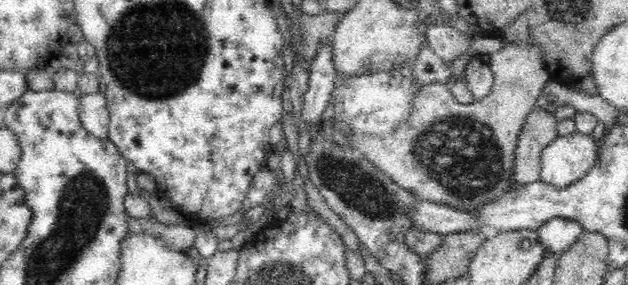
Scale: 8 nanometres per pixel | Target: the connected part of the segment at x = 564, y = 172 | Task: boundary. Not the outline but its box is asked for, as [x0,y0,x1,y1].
[541,132,600,187]

